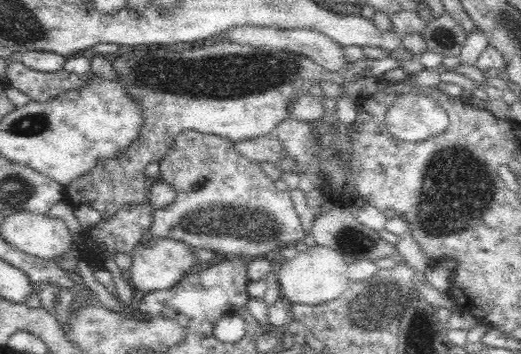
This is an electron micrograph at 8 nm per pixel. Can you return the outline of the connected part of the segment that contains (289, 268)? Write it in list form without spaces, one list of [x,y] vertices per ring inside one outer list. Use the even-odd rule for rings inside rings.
[[[311,243],[305,252],[298,252],[284,264],[281,264],[277,278],[279,292],[289,305],[323,305],[338,298],[349,283],[347,262],[340,252],[328,246]]]

